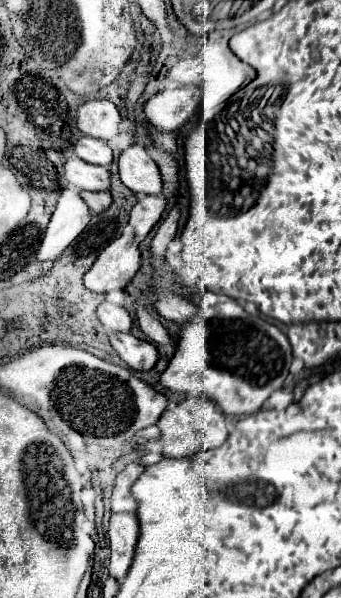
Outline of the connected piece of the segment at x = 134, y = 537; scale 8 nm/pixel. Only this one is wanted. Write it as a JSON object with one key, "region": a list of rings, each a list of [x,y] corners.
{"region":[[[112,513],[108,525],[110,537],[110,575],[116,581],[122,581],[128,575],[128,569],[134,559],[134,549],[138,543],[138,517],[136,513]]]}

